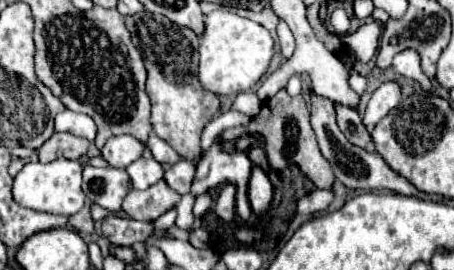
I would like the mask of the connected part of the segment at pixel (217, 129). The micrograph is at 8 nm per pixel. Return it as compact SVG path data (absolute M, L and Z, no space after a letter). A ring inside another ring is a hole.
M234 110L219 115L219 117L213 117L201 131L201 147L203 147L203 151L207 151L211 147L211 141L215 139L217 133L221 133L230 127L245 126L250 120L251 118L247 115Z

